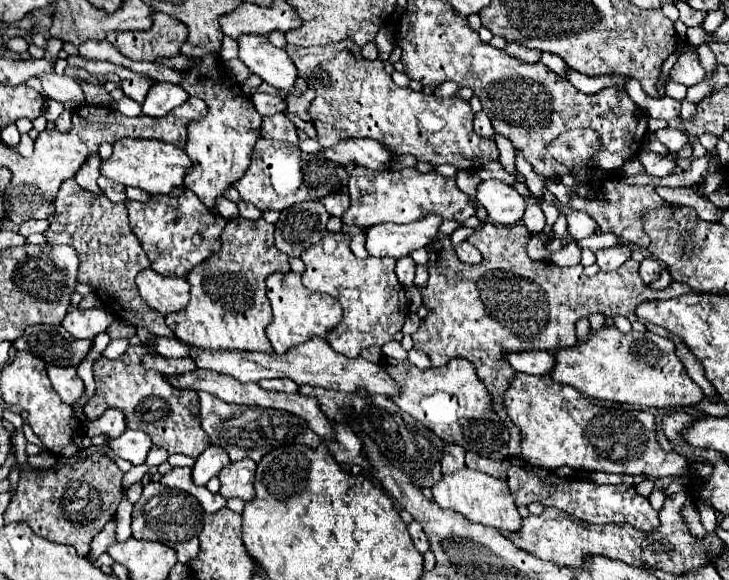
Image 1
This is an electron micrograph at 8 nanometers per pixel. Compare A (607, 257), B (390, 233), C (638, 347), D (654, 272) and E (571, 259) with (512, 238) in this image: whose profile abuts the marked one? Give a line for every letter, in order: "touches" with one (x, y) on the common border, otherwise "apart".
A: touches (616, 268)
B: touches (431, 241)
C: touches (563, 347)
D: touches (641, 276)
E: touches (563, 266)

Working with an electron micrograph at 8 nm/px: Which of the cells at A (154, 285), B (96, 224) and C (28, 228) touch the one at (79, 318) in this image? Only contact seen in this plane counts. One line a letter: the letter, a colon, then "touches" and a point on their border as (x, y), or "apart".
A: apart
B: touches (109, 311)
C: apart

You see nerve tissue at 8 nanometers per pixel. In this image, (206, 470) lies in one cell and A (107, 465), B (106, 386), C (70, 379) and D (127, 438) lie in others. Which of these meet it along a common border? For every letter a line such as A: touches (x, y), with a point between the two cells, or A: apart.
A: apart
B: touches (203, 451)
C: apart
D: apart

